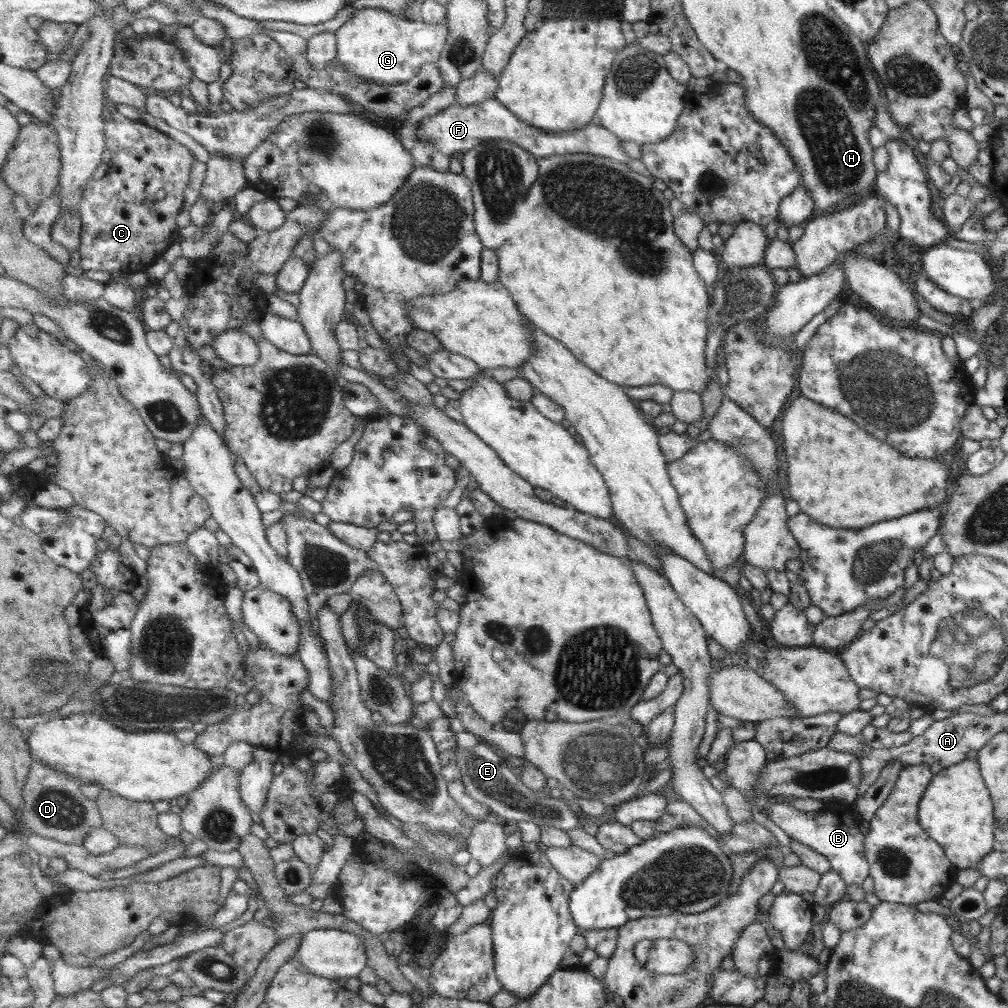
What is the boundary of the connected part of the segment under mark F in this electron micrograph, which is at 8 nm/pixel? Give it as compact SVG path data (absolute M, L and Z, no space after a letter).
M497 97L472 106L456 106L454 104L436 115L428 116L418 122L416 136L436 143L438 147L442 147L444 153L450 156L453 156L456 152L469 151L472 148L480 147L484 142L490 140L510 140L510 142L522 146L522 148L539 158L589 152L590 154L596 154L596 156L606 156L606 158L613 158L625 163L631 162L630 156L621 146L621 138L604 125L592 123L586 128L573 132L548 132L548 130L530 126L528 122L518 118Z

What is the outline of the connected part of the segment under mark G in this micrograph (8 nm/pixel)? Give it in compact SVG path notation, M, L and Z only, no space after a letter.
M365 8L359 9L352 20L335 33L338 42L339 65L348 66L348 70L366 82L376 82L380 86L392 86L404 82L410 82L420 74L427 63L439 63L443 52L447 49L447 43L451 38L452 29L448 23L430 24L423 20L411 21L403 16L387 11L386 9Z

